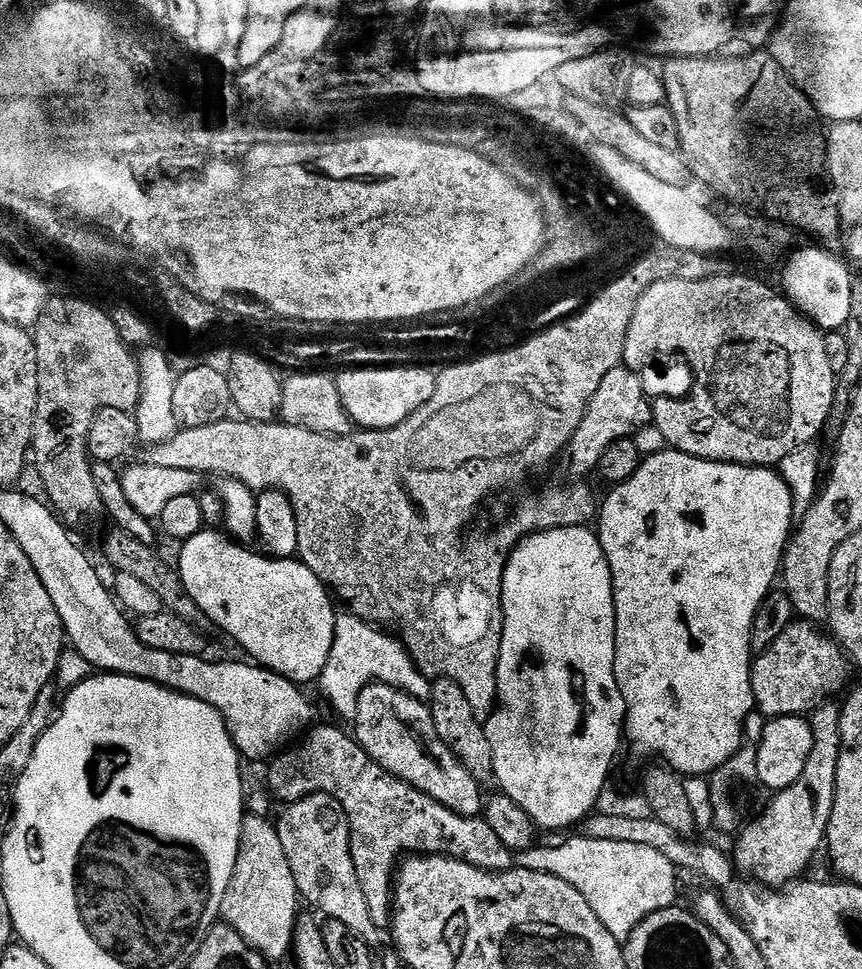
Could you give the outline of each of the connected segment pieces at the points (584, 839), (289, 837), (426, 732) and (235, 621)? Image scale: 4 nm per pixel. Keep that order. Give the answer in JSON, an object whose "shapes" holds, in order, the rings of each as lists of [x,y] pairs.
{"shapes":[[[[577,834],[573,840],[565,844],[556,844],[553,848],[537,846],[519,853],[519,867],[526,870],[534,870],[538,874],[550,874],[554,878],[562,878],[562,882],[570,882],[586,902],[598,914],[598,918],[617,938],[627,938],[641,922],[655,912],[663,908],[671,908],[676,900],[676,875],[678,869],[675,864],[666,858],[658,850],[650,850],[650,846],[637,846],[635,842],[602,842],[598,838],[590,838],[583,834]]],[[[326,795],[306,797],[284,808],[284,824],[279,825],[282,846],[300,886],[300,895],[325,912],[328,920],[342,922],[370,945],[379,946],[384,932],[372,913],[368,892],[360,881],[361,869],[354,851],[352,819],[338,798]]],[[[389,684],[369,685],[360,692],[354,723],[355,740],[382,770],[458,814],[480,816],[483,813],[486,795],[476,781],[479,779],[456,759],[455,752],[437,735],[432,709],[421,697],[406,694]]],[[[205,530],[183,541],[184,553],[180,556],[178,571],[190,598],[194,598],[194,602],[208,615],[213,625],[217,624],[234,643],[241,644],[257,665],[277,672],[301,686],[307,686],[311,680],[319,681],[336,645],[338,609],[335,608],[337,605],[329,589],[316,577],[314,570],[310,570],[310,566],[299,559],[273,558],[268,554],[259,556],[243,543],[227,535],[220,535],[224,534]]]]}

